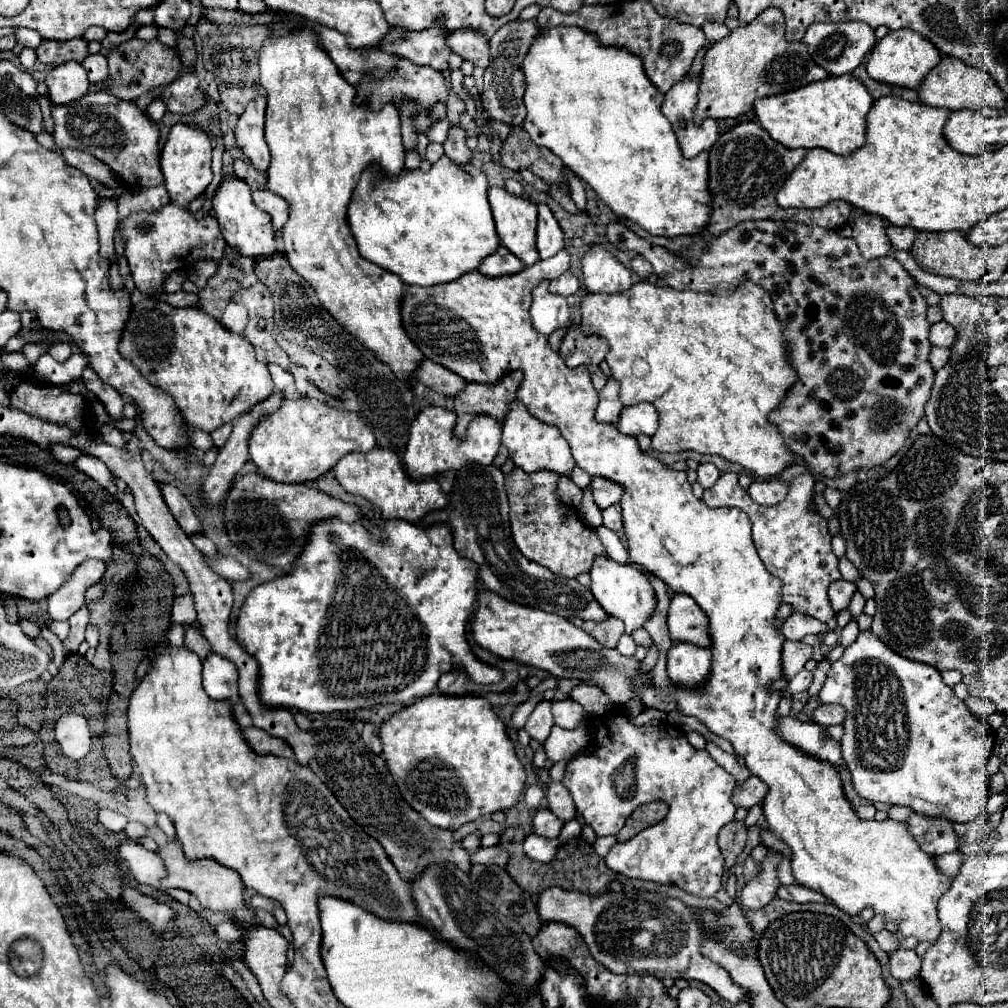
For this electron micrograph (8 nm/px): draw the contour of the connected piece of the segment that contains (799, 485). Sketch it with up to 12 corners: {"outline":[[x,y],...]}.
{"outline":[[723,473],[703,493],[709,507],[737,507],[753,523],[781,603],[829,621],[839,581],[827,521],[809,511],[813,475],[765,507]]}

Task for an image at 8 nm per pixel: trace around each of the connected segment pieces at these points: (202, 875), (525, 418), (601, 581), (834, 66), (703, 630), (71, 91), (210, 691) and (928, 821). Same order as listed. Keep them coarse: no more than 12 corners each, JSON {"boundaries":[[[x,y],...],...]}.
{"boundaries":[[[179,843],[159,849],[169,877],[163,887],[193,893],[213,913],[239,923],[243,905],[237,871],[211,859],[191,861]],[[511,403],[503,445],[525,473],[569,477],[575,461],[559,429]],[[597,557],[591,593],[632,634],[655,611],[655,591],[633,565]],[[861,21],[815,23],[803,43],[831,75],[851,73],[875,47]],[[689,595],[671,599],[673,641],[709,649],[707,615]],[[77,61],[57,65],[45,83],[55,105],[67,105],[89,91]],[[211,653],[203,687],[215,701],[237,703],[237,667]],[[911,815],[907,829],[929,855],[957,851],[951,821]]]}

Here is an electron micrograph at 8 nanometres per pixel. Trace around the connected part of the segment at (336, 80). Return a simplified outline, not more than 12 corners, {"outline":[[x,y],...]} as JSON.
{"outline":[[269,27],[267,187],[291,267],[411,383],[403,281],[359,255],[361,173],[405,169],[401,119],[355,107],[313,31]]}

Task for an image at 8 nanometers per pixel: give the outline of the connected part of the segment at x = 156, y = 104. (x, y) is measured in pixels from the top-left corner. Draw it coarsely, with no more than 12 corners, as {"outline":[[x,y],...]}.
{"outline":[[155,100],[145,112],[159,122],[167,112],[163,101]]}

